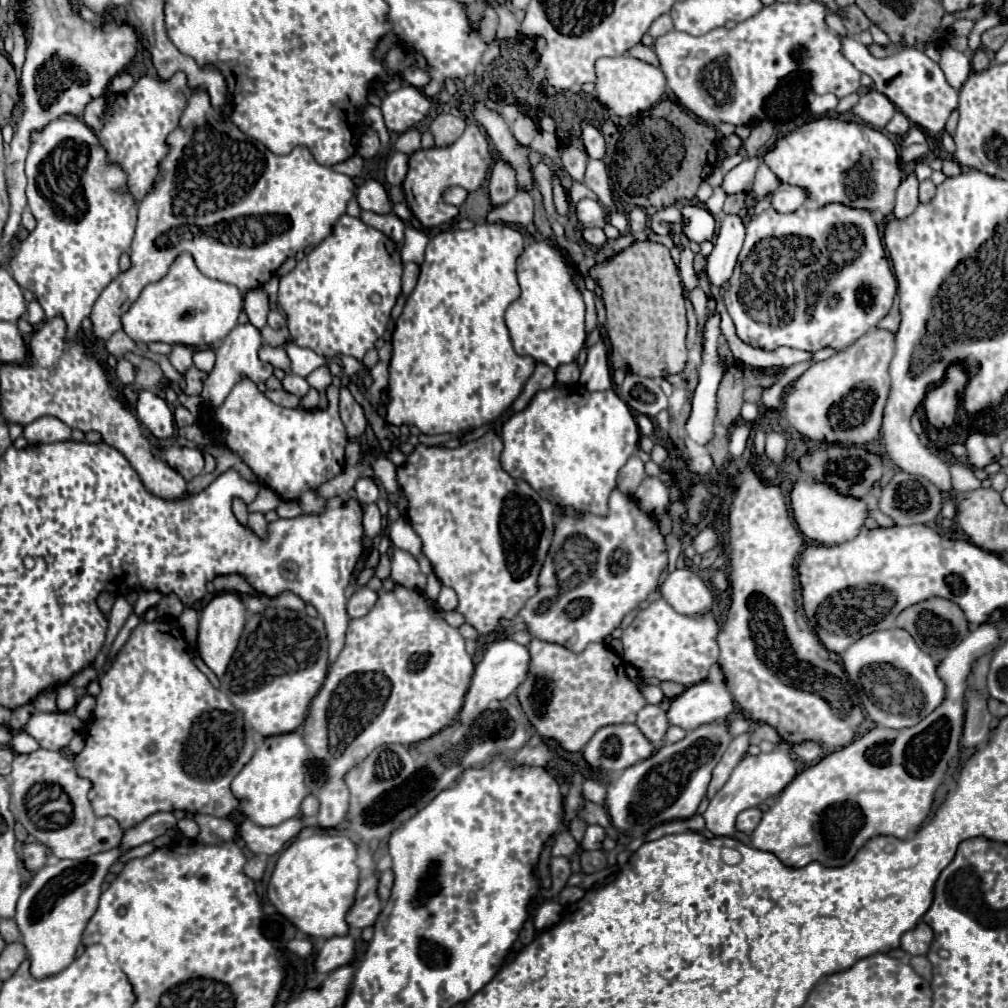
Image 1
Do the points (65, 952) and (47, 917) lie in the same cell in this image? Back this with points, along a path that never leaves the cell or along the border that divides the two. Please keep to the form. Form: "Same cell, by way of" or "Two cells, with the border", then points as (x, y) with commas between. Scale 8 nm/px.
Same cell, by way of (53, 937)

